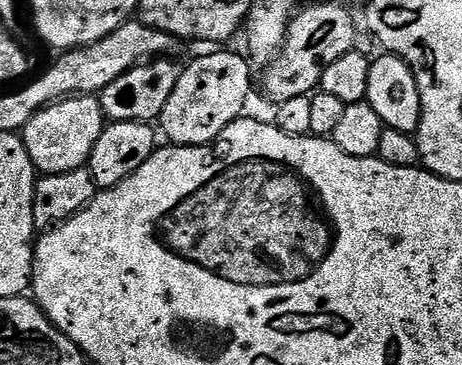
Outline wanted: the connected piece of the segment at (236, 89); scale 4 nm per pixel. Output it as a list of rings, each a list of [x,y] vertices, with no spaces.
[[[207,53],[182,66],[177,87],[173,87],[165,111],[157,118],[158,124],[163,124],[163,133],[170,144],[210,145],[229,123],[244,116],[246,109],[243,108],[251,97],[253,65],[240,53]]]

